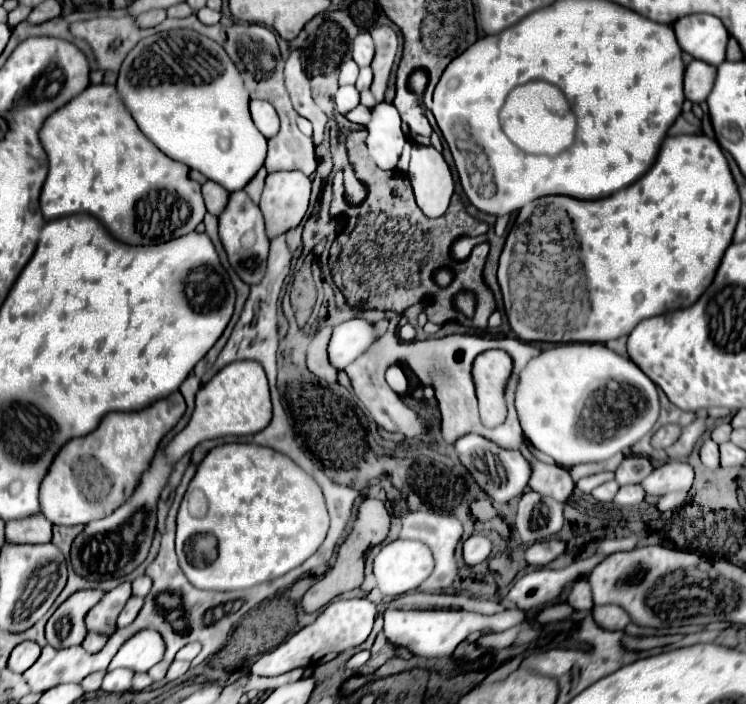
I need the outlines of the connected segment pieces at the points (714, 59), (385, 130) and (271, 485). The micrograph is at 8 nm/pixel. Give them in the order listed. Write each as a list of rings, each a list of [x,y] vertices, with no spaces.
[[[688,14],[672,24],[678,44],[684,52],[696,60],[704,60],[712,66],[724,62],[728,32],[724,24],[712,14]]]
[[[380,102],[372,108],[372,120],[366,126],[368,130],[368,152],[378,168],[394,170],[398,158],[404,150],[406,136],[400,128],[400,116],[394,104]]]
[[[222,444],[200,462],[178,510],[176,554],[186,578],[202,590],[244,590],[284,576],[306,562],[328,532],[328,512],[320,486],[288,456],[256,444]]]

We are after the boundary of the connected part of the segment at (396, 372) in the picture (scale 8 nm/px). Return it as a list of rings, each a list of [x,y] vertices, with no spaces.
[[[392,364],[386,370],[386,382],[390,384],[390,388],[398,394],[404,394],[408,390],[408,378],[404,374],[404,370],[400,368],[400,364]]]

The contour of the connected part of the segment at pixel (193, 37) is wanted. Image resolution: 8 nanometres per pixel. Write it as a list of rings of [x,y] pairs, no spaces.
[[[172,30],[140,40],[124,58],[116,90],[130,110],[134,122],[166,156],[202,172],[208,180],[218,182],[228,192],[242,190],[262,168],[266,158],[266,138],[256,130],[248,112],[248,92],[238,68],[214,40],[194,30]]]

